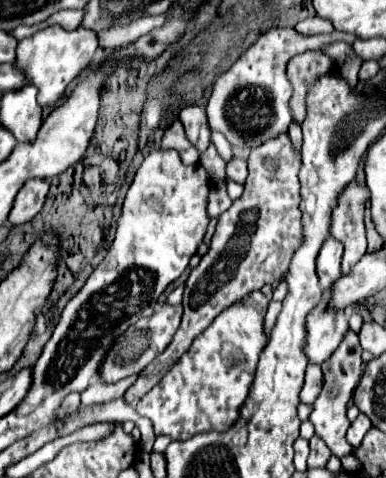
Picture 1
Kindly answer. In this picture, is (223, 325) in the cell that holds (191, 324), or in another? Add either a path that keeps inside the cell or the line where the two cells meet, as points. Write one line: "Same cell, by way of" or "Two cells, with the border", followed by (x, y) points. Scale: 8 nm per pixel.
Two cells, with the border (177, 361), (188, 352), (192, 342), (208, 328), (216, 319), (216, 316), (219, 316), (226, 308), (232, 307), (249, 295)

